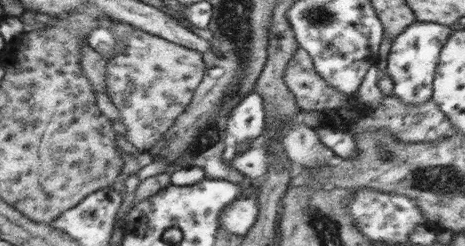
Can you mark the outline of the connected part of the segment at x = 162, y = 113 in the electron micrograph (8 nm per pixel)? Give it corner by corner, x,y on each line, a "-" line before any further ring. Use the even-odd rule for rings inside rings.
112,19
108,22
107,28
111,29
118,42
124,41
126,47
109,60
107,95
119,111
120,121
126,128
126,139
138,149
148,151
188,109
197,87
207,75
204,54
129,24

